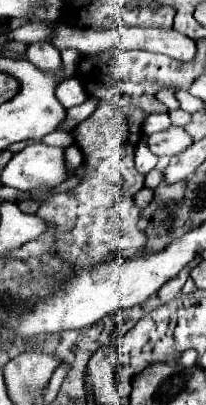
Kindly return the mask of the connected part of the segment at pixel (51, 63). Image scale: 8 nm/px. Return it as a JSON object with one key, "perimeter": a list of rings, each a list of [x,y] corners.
{"perimeter":[[[33,42],[27,48],[25,58],[45,72],[55,72],[61,68],[61,54],[49,42]]]}

